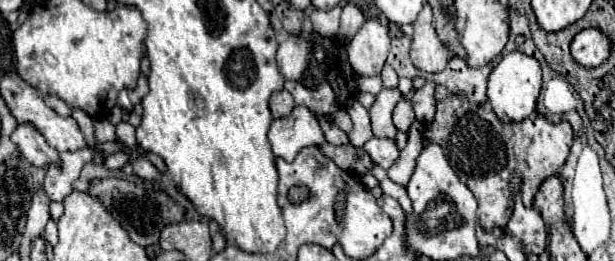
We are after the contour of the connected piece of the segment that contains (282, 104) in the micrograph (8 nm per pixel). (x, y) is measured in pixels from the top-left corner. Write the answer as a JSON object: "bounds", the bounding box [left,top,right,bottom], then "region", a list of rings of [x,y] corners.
{"bounds":[270,89,294,117],"region":[[[282,89],[282,91],[276,91],[276,93],[272,93],[272,97],[270,97],[270,111],[272,111],[272,115],[274,117],[284,117],[284,115],[288,115],[292,109],[294,109],[294,97],[286,91],[286,89]]]}

